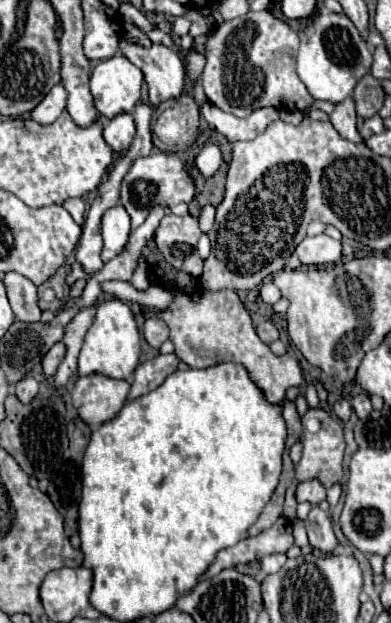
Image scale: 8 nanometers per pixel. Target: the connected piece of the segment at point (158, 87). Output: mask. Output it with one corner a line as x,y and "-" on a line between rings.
121,38
119,50
145,74
145,82
149,86
149,102
153,106
183,92
185,68
171,48
163,44
153,44
145,48
141,44
133,44

